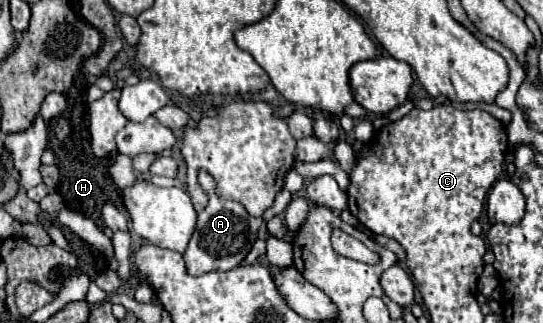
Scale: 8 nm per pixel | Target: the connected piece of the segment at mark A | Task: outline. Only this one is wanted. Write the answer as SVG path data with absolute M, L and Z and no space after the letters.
M204 170L198 171L198 181L202 189L208 194L208 206L198 214L198 222L196 222L196 232L184 252L184 260L186 260L186 268L192 276L202 276L206 272L212 270L232 270L236 266L242 264L242 260L248 256L248 252L252 250L252 244L258 238L258 230L262 228L262 224L266 222L266 216L254 218L246 212L246 208L234 200L222 200L212 192L212 184L216 183L212 176L208 176Z

